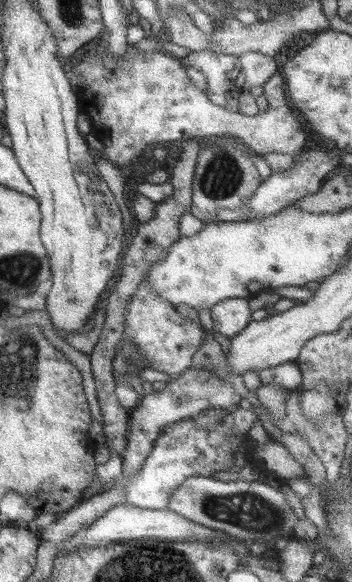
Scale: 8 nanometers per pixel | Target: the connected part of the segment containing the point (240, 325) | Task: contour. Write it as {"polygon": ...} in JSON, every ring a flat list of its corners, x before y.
{"polygon":[[237,297,213,305,211,308,213,331,229,338,243,332,253,320,250,300]]}

